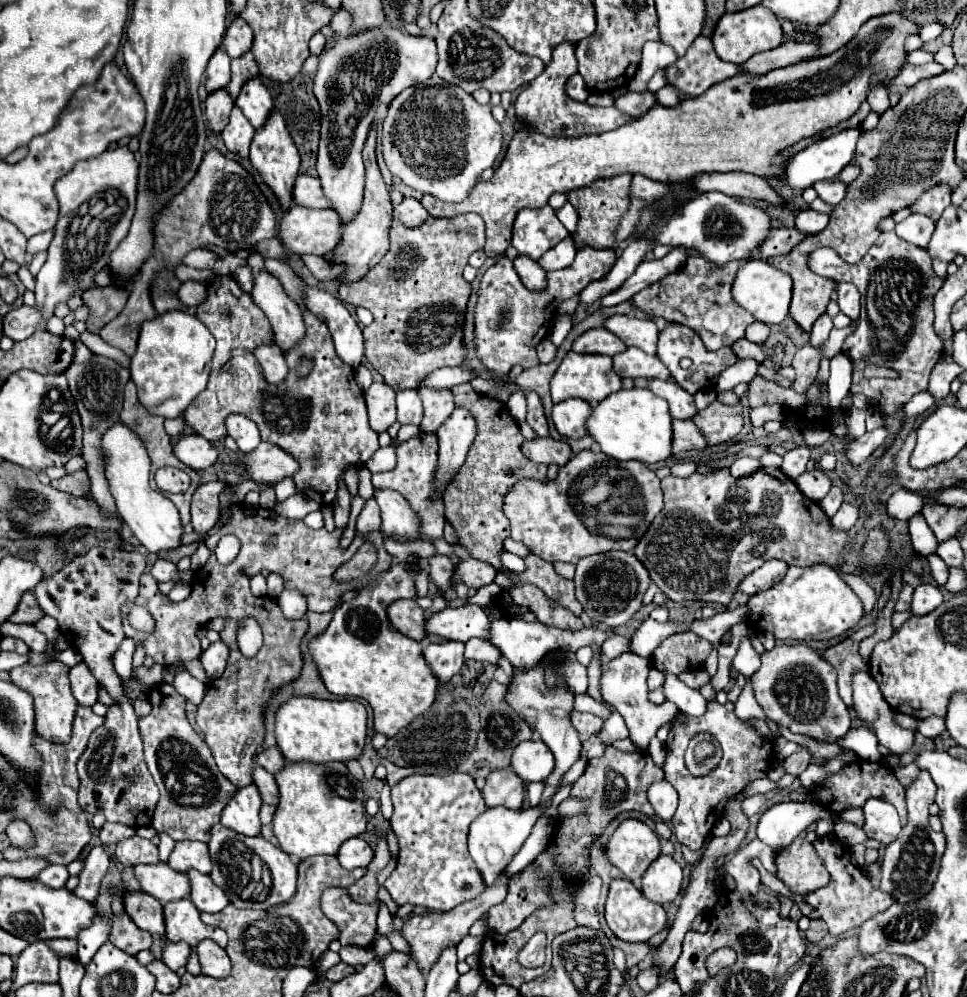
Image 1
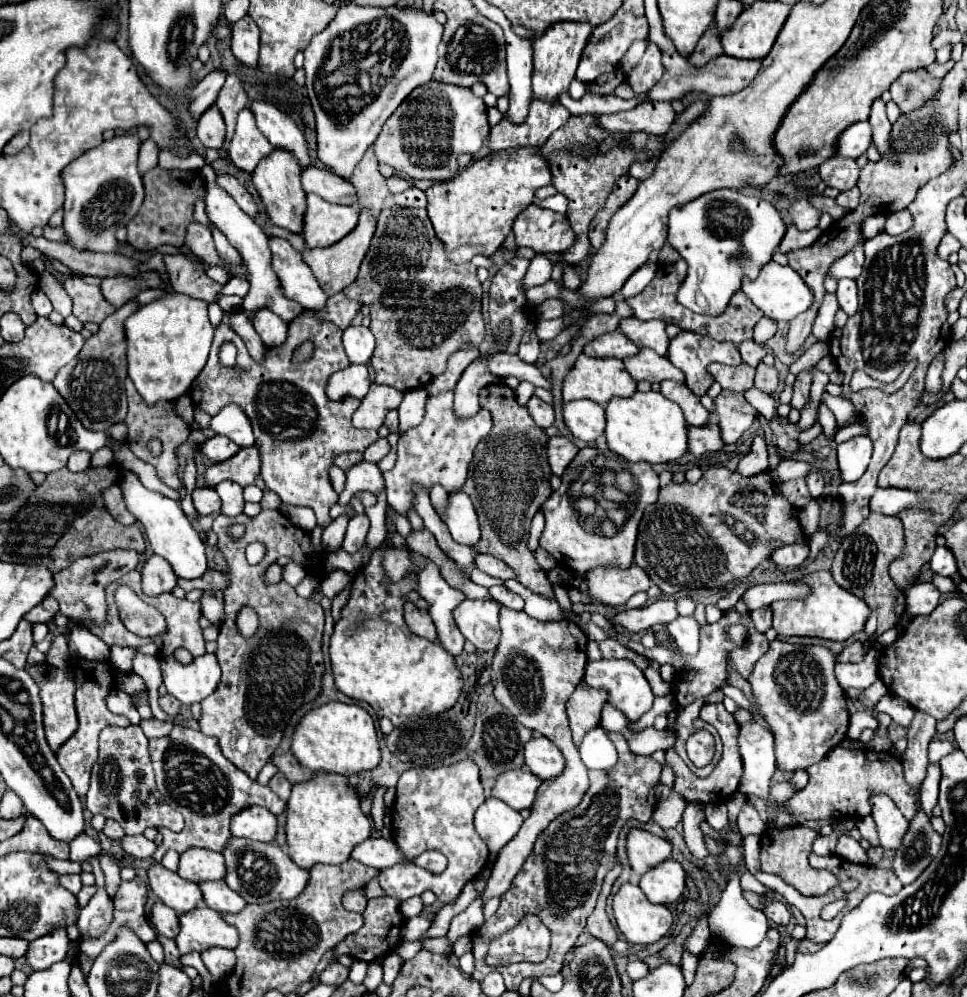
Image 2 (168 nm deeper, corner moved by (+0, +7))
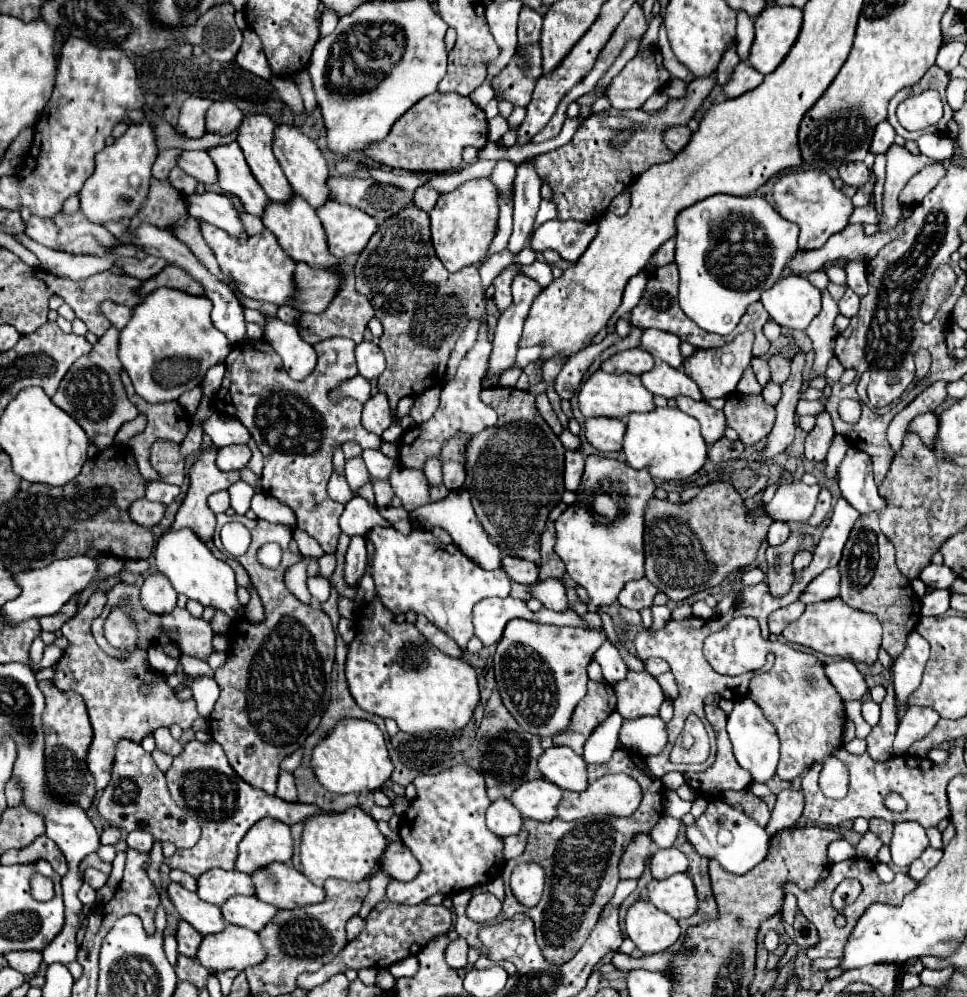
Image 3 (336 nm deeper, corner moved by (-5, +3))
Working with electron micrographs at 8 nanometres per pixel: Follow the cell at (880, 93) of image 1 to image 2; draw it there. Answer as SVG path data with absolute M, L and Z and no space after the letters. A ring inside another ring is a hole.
M878 97L874 103L872 103L872 113L870 113L870 119L868 123L872 125L872 131L874 131L874 145L878 147L880 155L888 155L892 159L898 159L892 155L890 151L890 121L886 117L886 103Z

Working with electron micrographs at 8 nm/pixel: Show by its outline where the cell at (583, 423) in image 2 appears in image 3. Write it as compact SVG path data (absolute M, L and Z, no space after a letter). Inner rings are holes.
M587 419L585 437L597 451L621 451L625 421L621 419Z

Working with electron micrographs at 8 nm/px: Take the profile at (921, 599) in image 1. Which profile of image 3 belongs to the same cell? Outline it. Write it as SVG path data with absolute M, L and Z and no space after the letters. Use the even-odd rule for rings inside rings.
M935 589L935 591L929 591L921 599L921 613L923 615L941 617L943 613L947 613L947 609L949 609L949 591Z

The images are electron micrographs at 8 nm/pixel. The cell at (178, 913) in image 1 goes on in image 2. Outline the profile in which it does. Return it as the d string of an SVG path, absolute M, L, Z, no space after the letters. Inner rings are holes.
M198 907L190 915L180 915L180 931L176 935L176 945L180 953L204 951L208 947L226 947L234 949L238 945L238 931L224 923L220 913L210 907Z

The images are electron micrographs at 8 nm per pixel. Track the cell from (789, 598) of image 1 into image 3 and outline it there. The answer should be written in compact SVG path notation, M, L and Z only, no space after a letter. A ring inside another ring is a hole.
M841 599L821 601L807 605L803 615L795 621L791 621L783 633L789 643L797 643L803 647L809 647L813 651L819 651L829 657L843 657L851 661L859 661L865 665L873 665L879 659L881 649L881 623L875 615L863 613L857 609L851 609Z

